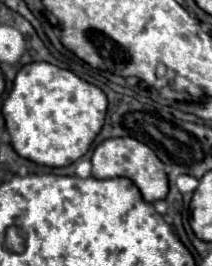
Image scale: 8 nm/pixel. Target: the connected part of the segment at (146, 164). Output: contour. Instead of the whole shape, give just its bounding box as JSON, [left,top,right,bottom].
[90,138,168,202]

